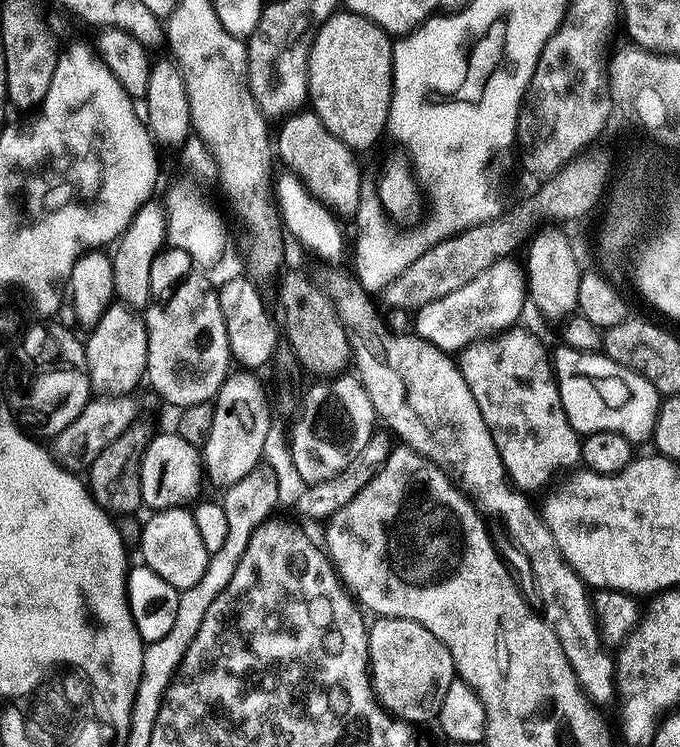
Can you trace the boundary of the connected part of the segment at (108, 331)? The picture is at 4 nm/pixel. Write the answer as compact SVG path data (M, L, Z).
M113 302L87 336L82 347L93 393L100 398L135 393L147 370L147 326L141 313L124 302Z

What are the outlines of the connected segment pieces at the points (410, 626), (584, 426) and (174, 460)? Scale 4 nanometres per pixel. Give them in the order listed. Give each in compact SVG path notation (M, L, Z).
M382 616L368 628L368 671L372 677L372 694L385 712L409 725L437 719L450 682L457 680L450 650L426 626L410 618Z
M560 346L560 349L554 352L551 361L552 368L556 371L556 385L560 391L562 406L570 418L570 426L574 426L576 432L617 432L633 442L647 441L651 437L662 397L656 387L646 382L646 378L642 378L642 374L614 362L599 351L583 352L567 346Z
M161 431L159 435L153 435L149 439L140 455L143 507L152 508L148 510L163 510L191 505L200 492L200 480L202 484L206 476L201 449L190 446L186 438L176 435L175 432Z

